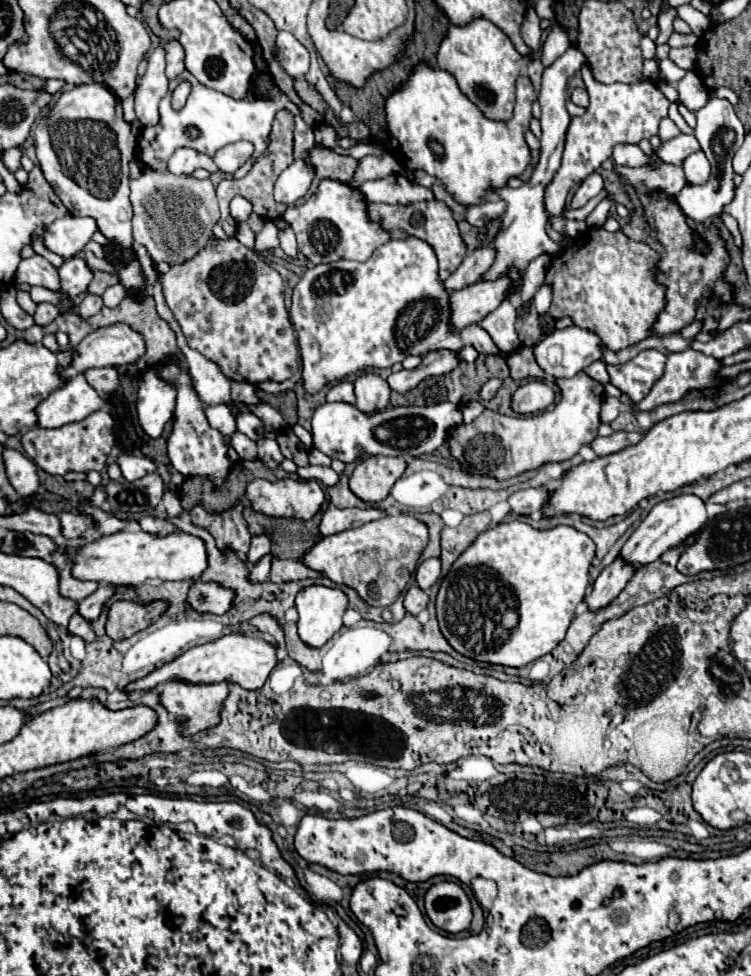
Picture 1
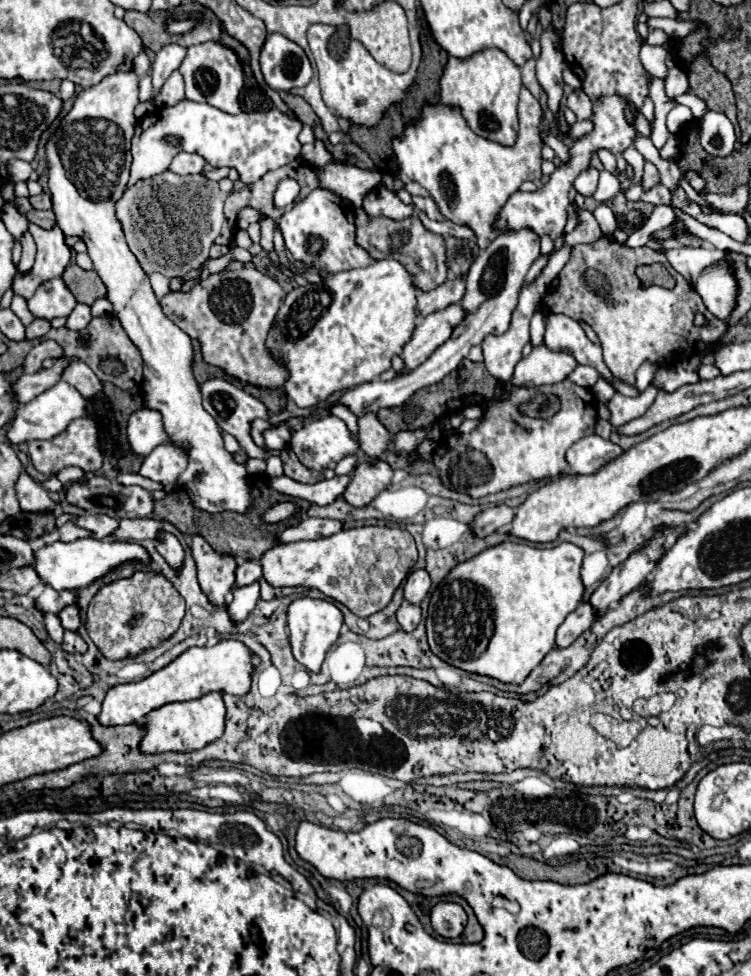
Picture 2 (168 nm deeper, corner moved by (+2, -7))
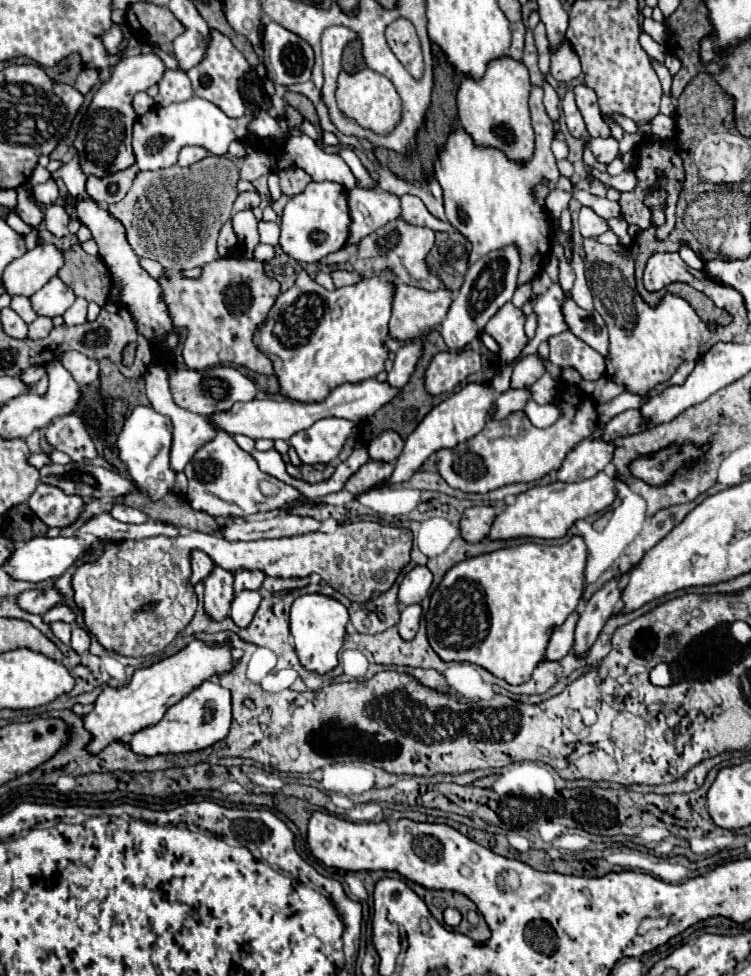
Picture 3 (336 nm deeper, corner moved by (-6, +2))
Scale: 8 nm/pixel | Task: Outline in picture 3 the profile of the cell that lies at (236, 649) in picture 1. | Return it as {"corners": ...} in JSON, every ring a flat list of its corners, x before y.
{"corners":[[200,639,188,643,182,651,172,657,166,657,146,669,136,669,132,679,122,687,104,687,100,697,94,703,94,709,84,717,84,727,94,735,94,741,88,745,90,753,100,753,108,743,122,741,124,735,132,735,148,725,154,725,162,715,186,697,192,689,200,687,204,681,230,673,236,667,232,657,232,643,226,639,218,645,208,645]]}

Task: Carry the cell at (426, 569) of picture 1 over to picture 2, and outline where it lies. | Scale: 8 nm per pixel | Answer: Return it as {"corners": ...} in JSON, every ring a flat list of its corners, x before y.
{"corners":[[412,570,404,584,404,600,408,600,410,604,420,604,428,594,430,584,432,584,432,580,430,580,428,572]]}

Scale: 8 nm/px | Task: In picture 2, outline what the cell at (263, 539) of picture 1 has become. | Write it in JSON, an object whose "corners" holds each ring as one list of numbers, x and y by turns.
{"corners":[[250,560,240,562,236,568,236,586,254,584,260,576,262,576,262,572,260,572,260,566,256,562,250,562]]}

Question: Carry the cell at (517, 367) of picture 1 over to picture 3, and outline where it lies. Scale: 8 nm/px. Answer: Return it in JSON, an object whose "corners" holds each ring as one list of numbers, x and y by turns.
{"corners":[[566,385,558,395,556,405,560,409,560,419,546,429,534,427,522,411,516,411,502,421,488,421,476,437,454,449,440,449,436,453,438,473,450,487,464,493,488,493,510,483,538,481,552,469,558,471,566,453,592,433,592,427,598,423,598,411,594,399,578,385]]}

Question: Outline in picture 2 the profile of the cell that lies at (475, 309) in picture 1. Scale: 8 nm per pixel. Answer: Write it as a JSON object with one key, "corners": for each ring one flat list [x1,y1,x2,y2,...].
{"corners":[[452,304,444,312,434,312,432,316,420,318,412,332,412,338,402,348,402,354,400,354,404,360,402,372,412,372,440,344,444,344,444,340,448,340,448,336,452,334,452,328,460,324,460,316,464,316,464,312,460,312,458,304]]}

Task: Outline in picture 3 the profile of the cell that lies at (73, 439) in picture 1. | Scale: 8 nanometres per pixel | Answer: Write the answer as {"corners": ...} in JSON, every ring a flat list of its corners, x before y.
{"corners":[[76,413,54,419,52,425,44,431,44,435,50,447,70,455,72,461,94,459,98,455,84,419]]}

